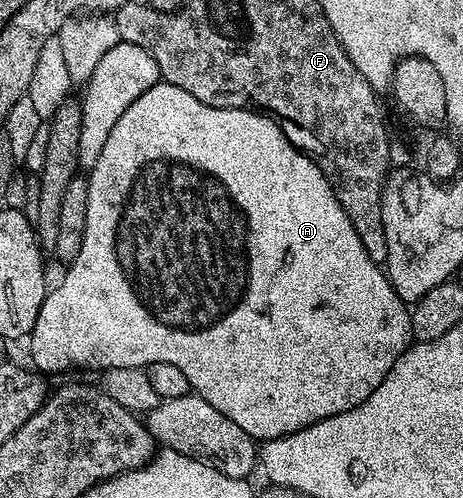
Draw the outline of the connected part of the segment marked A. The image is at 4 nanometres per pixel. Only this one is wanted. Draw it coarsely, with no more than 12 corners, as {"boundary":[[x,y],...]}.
{"boundary":[[167,81],[32,365],[172,363],[258,443],[411,310],[273,117]]}

